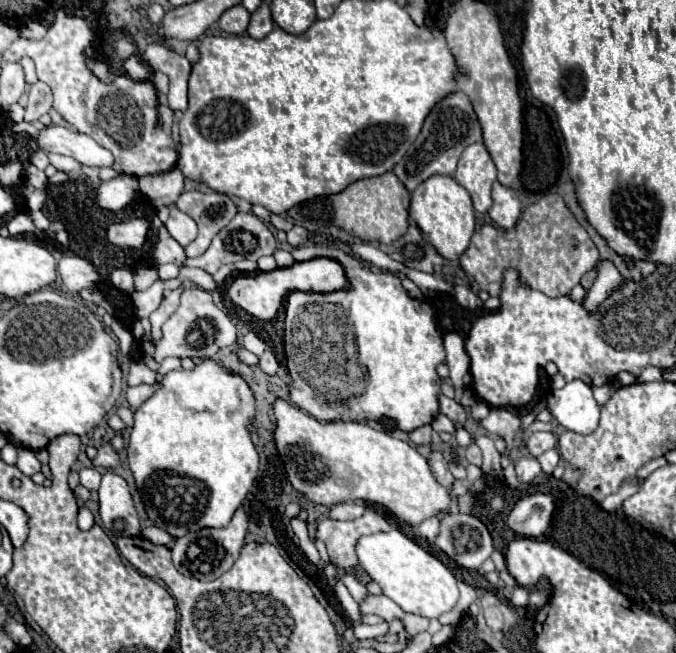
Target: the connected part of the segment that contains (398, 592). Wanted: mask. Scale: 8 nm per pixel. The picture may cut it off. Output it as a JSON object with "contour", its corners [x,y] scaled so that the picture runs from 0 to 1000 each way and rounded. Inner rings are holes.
{"contour":[[[589,809],[536,821],[527,833],[527,848],[536,870],[565,900],[568,913],[580,916],[598,937],[609,937],[627,946],[648,946],[657,937],[666,937],[678,922],[680,907],[672,879],[645,851],[621,839]]]}

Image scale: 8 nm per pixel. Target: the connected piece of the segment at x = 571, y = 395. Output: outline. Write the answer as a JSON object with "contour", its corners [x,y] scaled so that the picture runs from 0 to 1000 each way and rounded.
{"contour":[[[846,582],[834,594],[814,600],[811,628],[837,658],[873,665],[885,655],[888,622],[876,606],[876,594],[861,582]]]}

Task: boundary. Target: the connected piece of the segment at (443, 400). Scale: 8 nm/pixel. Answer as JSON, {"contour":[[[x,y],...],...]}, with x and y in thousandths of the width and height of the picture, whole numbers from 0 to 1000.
{"contour":[[[651,603],[651,631],[654,634],[660,634],[666,643],[672,643],[672,646],[678,646],[678,649],[689,649],[689,640],[692,640],[692,634],[689,634],[689,628],[675,616],[675,613],[663,613],[660,606],[654,606]]]}

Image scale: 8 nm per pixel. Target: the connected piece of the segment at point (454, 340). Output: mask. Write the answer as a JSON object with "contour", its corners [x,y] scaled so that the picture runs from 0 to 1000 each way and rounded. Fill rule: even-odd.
{"contour":[[[675,508],[657,511],[657,530],[660,530],[660,557],[666,564],[666,582],[678,600],[683,600],[683,576],[692,570],[692,542],[688,534],[688,522]]]}

